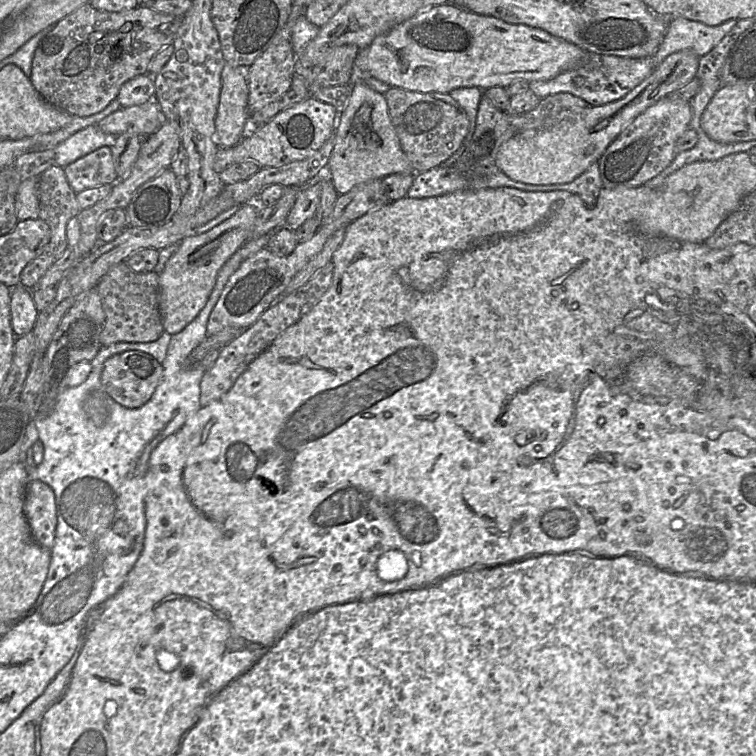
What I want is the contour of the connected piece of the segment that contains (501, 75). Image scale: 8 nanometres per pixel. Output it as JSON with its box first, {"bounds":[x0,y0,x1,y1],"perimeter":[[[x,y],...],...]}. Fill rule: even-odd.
{"bounds":[354,3,590,93],"perimeter":[[[444,3],[423,10],[412,18],[377,36],[372,43],[361,49],[354,66],[390,87],[428,93],[449,93],[456,88],[507,87],[515,81],[546,81],[563,71],[578,68],[590,57],[578,46],[550,33],[524,24],[510,24],[501,19],[476,14],[453,3]]]}

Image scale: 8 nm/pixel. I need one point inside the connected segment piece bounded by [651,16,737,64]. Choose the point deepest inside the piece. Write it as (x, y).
(682, 34)

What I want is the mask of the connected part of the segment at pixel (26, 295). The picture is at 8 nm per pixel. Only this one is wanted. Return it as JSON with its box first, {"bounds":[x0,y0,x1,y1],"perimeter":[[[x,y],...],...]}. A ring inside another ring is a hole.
{"bounds":[11,285,39,337],"perimeter":[[[18,285],[11,289],[11,325],[16,337],[33,330],[39,311],[32,299],[32,290]]]}

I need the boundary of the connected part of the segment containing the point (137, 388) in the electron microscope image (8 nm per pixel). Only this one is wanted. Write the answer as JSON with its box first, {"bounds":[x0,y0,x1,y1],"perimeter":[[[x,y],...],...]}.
{"bounds":[101,350,162,409],"perimeter":[[[129,350],[114,354],[104,362],[101,388],[118,404],[129,409],[139,408],[151,398],[162,374],[162,363],[152,355],[140,350]]]}

